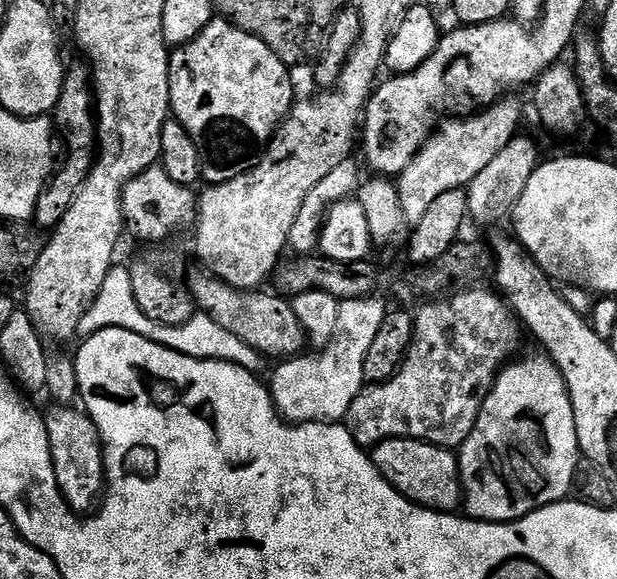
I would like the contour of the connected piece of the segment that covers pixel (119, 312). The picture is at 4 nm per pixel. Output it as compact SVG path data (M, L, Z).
M112 269L107 274L101 303L102 306L92 307L86 317L85 327L88 332L101 331L106 326L120 327L194 359L220 359L226 363L235 363L241 369L257 376L262 376L268 370L269 360L267 356L257 353L257 349L249 349L249 345L245 345L245 341L241 341L241 337L233 337L233 333L221 329L221 325L217 325L217 321L213 321L211 315L196 313L189 322L180 327L163 327L160 323L149 321L149 317L145 317L145 313L141 313L141 309L133 297L133 281L130 270Z

